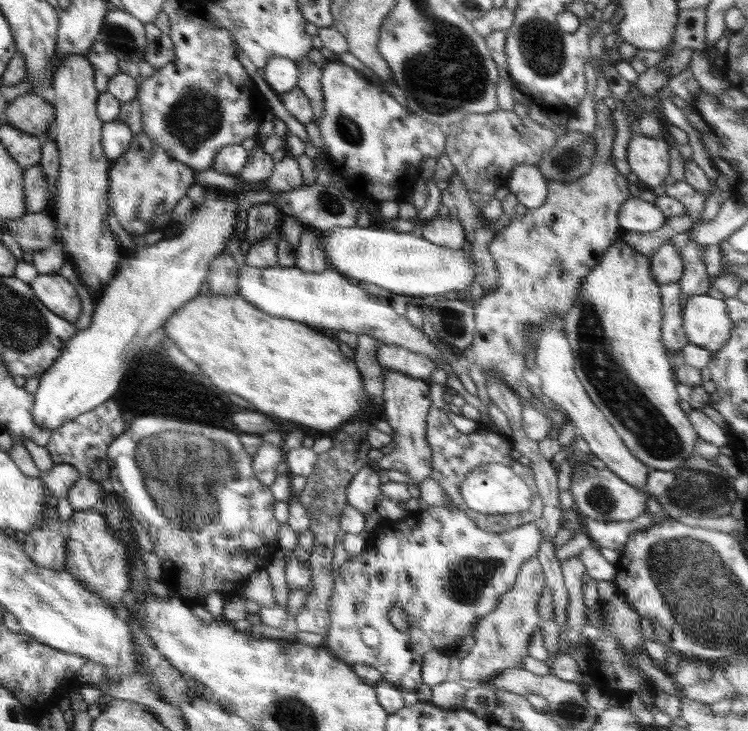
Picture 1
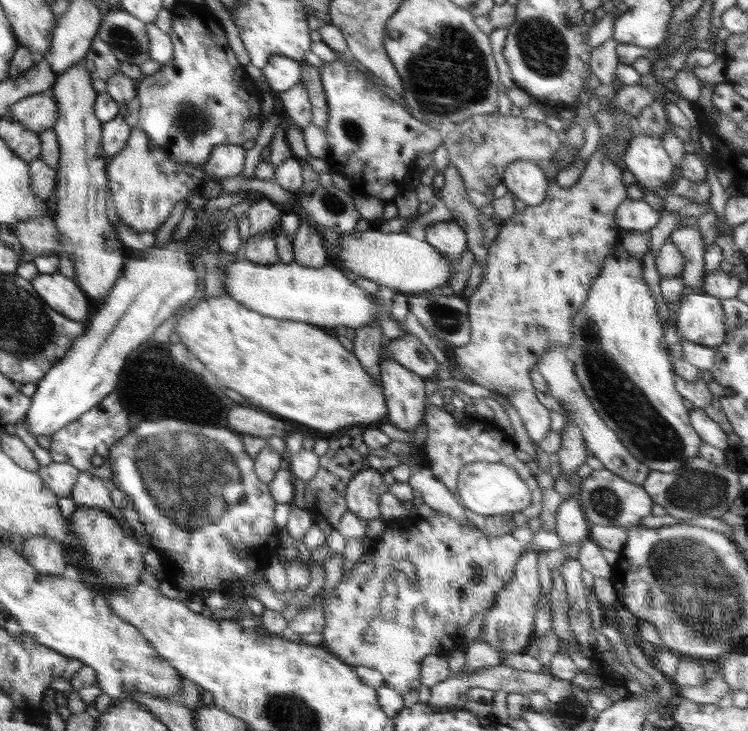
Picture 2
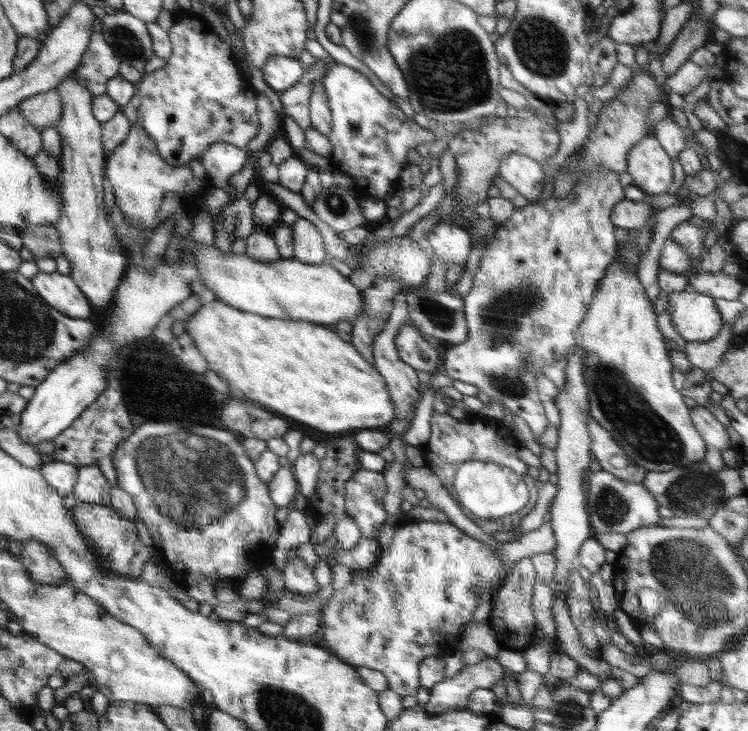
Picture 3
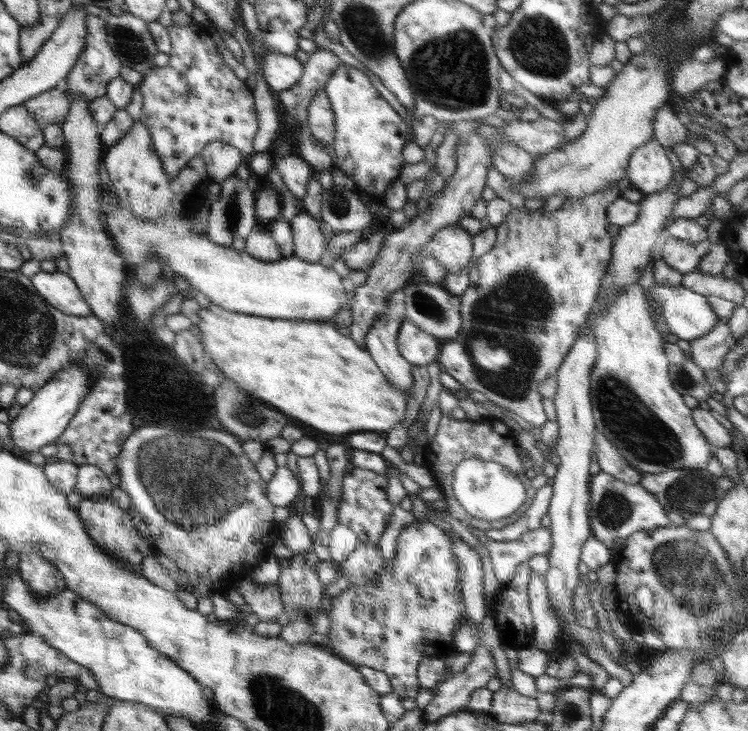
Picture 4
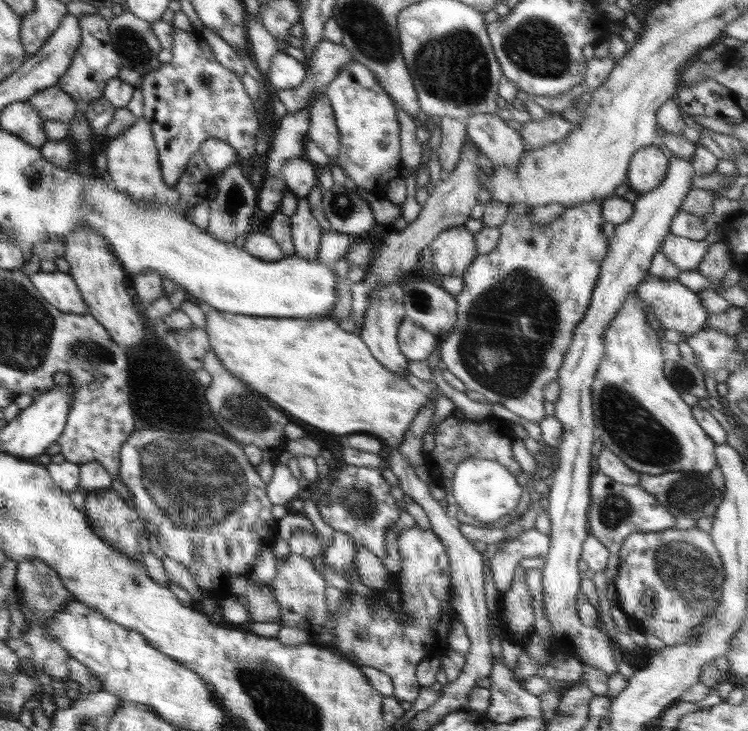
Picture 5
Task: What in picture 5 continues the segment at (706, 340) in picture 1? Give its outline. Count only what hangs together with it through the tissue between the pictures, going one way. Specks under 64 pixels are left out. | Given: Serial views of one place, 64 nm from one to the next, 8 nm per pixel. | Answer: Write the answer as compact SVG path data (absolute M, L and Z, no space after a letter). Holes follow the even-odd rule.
M648 274L638 284L636 295L640 297L640 303L644 305L646 312L656 314L660 320L661 330L673 330L689 337L707 327L706 322L708 322L711 312L704 308L702 299L698 298L698 293L686 288L678 280L662 280L662 278Z

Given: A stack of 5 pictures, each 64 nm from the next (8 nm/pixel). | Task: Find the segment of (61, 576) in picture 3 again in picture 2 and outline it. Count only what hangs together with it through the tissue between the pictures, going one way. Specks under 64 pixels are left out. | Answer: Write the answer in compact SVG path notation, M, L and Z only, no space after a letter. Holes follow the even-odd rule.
M48 535L24 538L22 554L33 568L47 576L68 573L64 547L58 539Z

